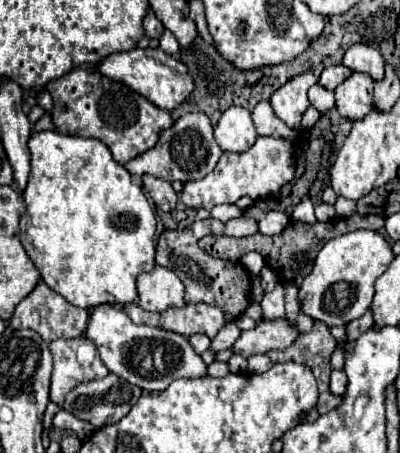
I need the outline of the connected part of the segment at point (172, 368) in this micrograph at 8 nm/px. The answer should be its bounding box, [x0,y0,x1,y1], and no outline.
[86,305,206,391]

